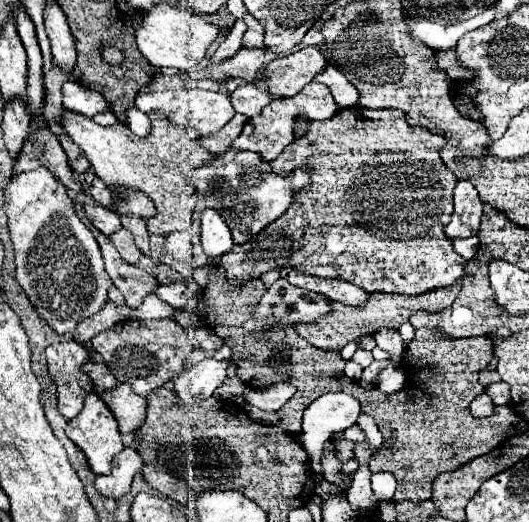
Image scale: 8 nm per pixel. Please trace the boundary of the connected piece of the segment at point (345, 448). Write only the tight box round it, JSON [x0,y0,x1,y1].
[336,435,354,463]

